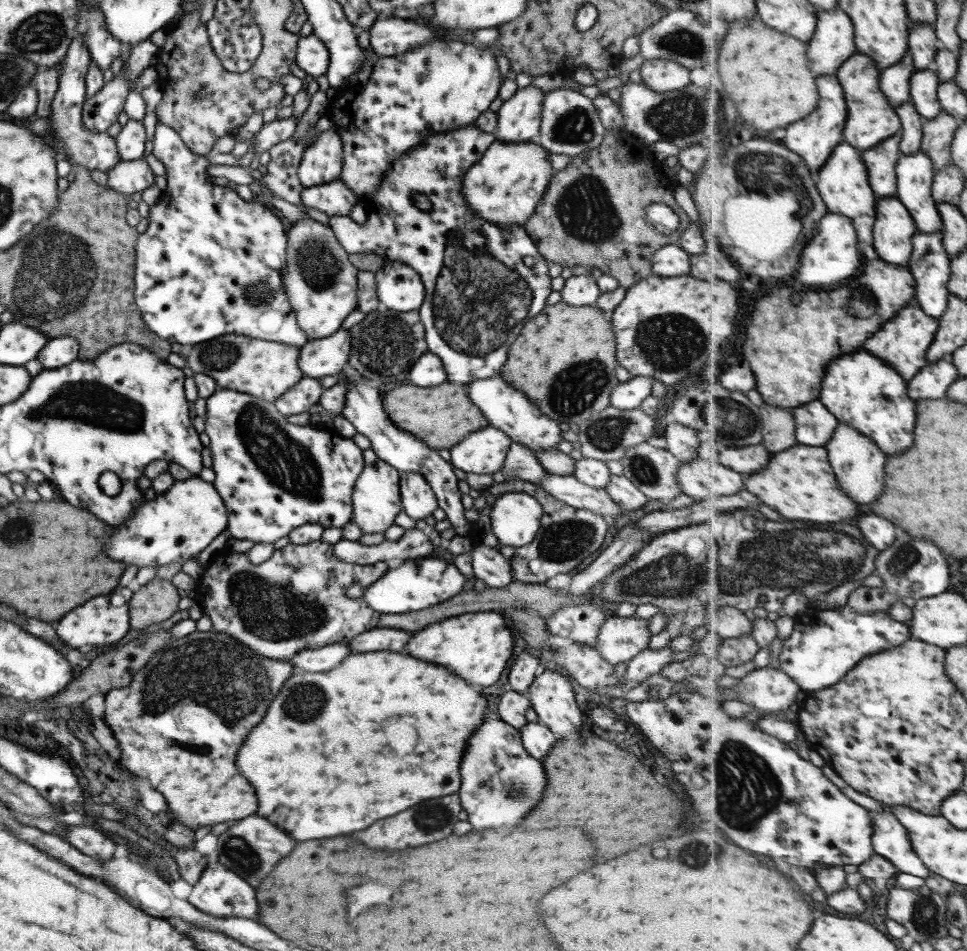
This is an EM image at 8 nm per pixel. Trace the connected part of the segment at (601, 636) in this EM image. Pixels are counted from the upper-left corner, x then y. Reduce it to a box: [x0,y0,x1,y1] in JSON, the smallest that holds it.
[594,616,650,667]

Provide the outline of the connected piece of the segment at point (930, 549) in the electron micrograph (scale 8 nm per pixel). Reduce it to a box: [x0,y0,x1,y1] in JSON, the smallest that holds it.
[875,528,951,609]

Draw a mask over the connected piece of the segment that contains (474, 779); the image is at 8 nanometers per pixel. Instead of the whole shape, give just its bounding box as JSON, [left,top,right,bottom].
[459,716,545,828]

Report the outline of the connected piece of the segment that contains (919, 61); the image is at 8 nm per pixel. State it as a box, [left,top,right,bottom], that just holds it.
[910,24,941,72]

